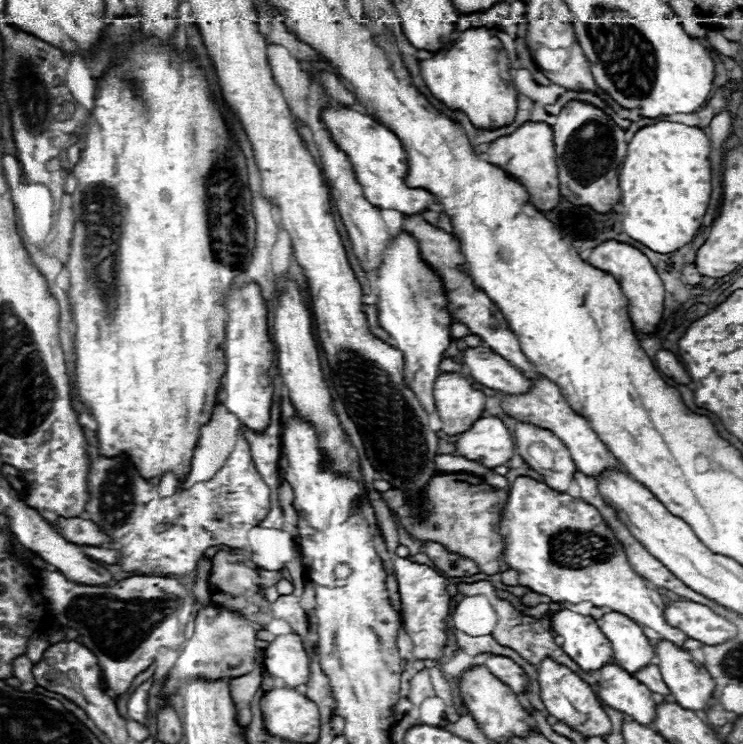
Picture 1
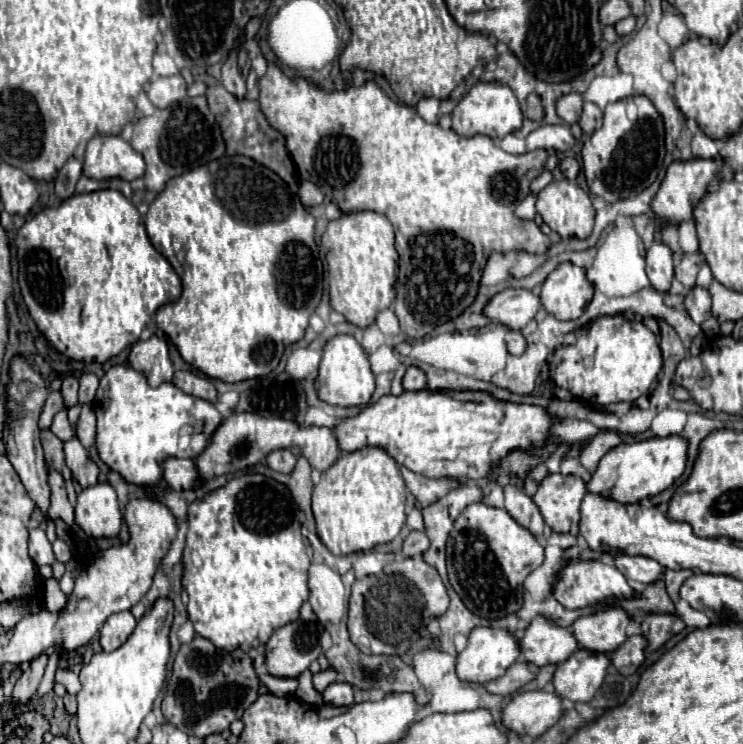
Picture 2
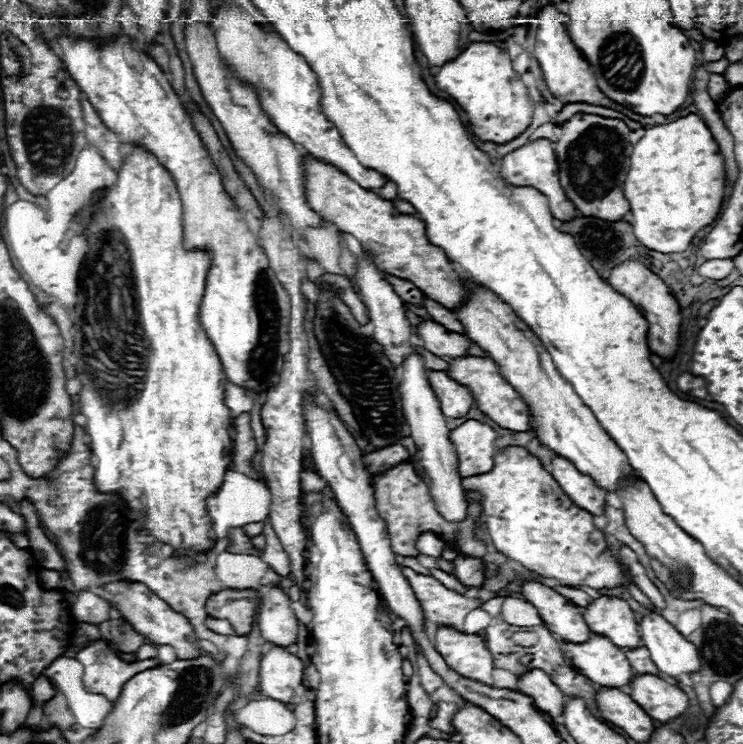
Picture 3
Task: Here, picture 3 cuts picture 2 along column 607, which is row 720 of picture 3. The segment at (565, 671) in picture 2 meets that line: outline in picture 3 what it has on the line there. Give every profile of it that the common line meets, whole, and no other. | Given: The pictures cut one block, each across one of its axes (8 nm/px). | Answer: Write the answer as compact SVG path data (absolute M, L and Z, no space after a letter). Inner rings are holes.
M636 676L630 684L630 696L660 724L680 718L688 708L688 696L658 676Z

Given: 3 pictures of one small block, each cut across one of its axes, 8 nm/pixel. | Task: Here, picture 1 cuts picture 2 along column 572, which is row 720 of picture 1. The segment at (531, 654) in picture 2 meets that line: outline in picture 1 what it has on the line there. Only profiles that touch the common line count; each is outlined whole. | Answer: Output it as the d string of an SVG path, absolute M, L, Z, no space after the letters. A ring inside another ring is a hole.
M606 664L598 670L598 698L640 724L650 724L656 716L652 692L618 664Z

